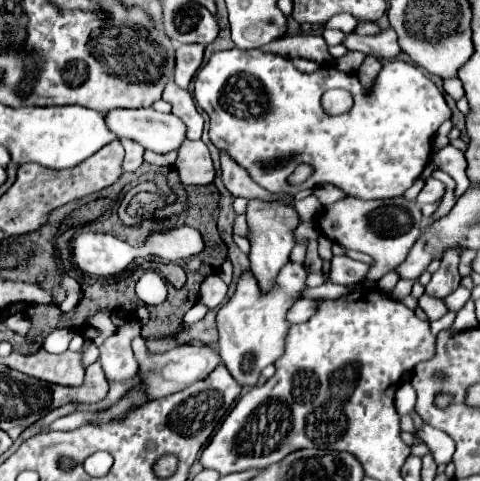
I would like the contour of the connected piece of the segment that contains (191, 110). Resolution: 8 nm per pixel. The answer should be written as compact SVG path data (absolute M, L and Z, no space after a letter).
M170 79L168 85L166 85L166 89L164 89L164 93L162 93L162 99L168 101L168 103L172 103L172 113L186 125L188 139L200 139L202 137L204 119L196 111L192 95L188 91L180 89L178 85L174 85L174 79Z

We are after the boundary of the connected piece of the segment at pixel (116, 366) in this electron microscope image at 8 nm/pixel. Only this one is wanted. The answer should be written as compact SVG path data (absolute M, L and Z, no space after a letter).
M136 321L124 325L118 329L118 333L100 347L100 365L104 367L104 373L108 381L122 383L122 381L132 381L138 371L138 363L132 355L132 339L140 335L140 325Z

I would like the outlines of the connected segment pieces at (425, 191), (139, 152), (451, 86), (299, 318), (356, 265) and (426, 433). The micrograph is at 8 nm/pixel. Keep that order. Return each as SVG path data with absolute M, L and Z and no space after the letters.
M426 179L426 183L424 183L420 195L416 197L416 201L418 201L418 205L436 203L436 201L444 195L444 191L446 191L446 187L444 187L440 181L436 181L436 179Z
M122 141L122 145L126 149L126 159L122 163L122 169L126 173L132 173L132 171L136 171L144 163L144 159L142 159L144 149L138 143L134 143L134 141Z
M444 79L444 91L454 99L462 99L464 97L464 87L462 87L462 81L460 79Z
M302 299L302 301L296 301L290 311L288 311L288 321L290 325L294 323L302 323L306 319L310 319L310 315L314 313L314 301L312 299Z
M346 255L342 257L332 257L332 267L330 267L330 281L340 283L340 285L364 285L366 283L366 273L368 265L354 261Z
M424 423L422 431L418 435L428 445L428 449L432 451L432 455L434 455L434 459L436 459L438 465L448 463L452 459L452 455L454 455L454 443L452 443L452 439L446 433L442 433L438 429L432 429L430 425Z

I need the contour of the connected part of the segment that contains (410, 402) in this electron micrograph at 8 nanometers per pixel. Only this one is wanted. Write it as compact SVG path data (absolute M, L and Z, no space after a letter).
M408 381L402 383L398 387L398 391L396 391L396 409L398 409L398 413L406 415L406 413L414 411L412 409L414 407L414 401L416 401L416 391L412 389L412 385Z

